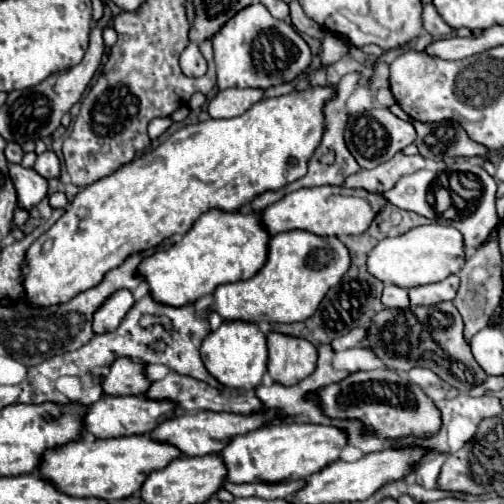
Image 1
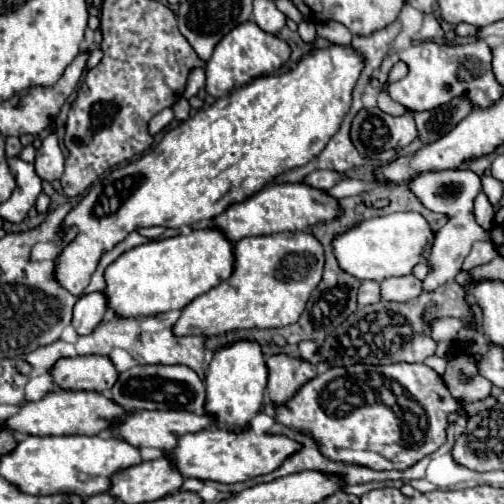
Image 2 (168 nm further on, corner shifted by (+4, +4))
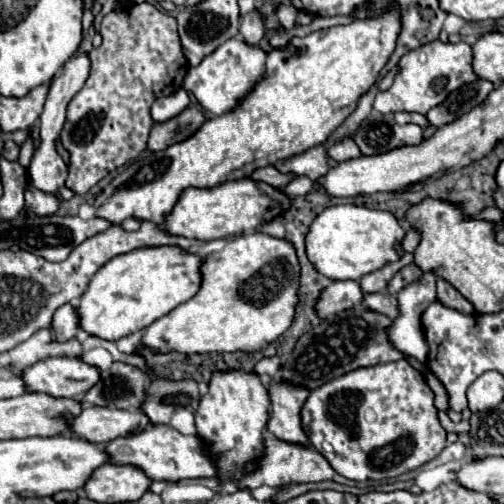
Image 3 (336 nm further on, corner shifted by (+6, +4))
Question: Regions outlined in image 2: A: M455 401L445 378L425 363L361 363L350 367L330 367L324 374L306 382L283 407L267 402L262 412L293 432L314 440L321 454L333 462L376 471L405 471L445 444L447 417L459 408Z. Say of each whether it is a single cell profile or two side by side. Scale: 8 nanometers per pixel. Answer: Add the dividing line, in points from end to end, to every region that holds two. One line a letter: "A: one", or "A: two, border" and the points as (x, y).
A: one

